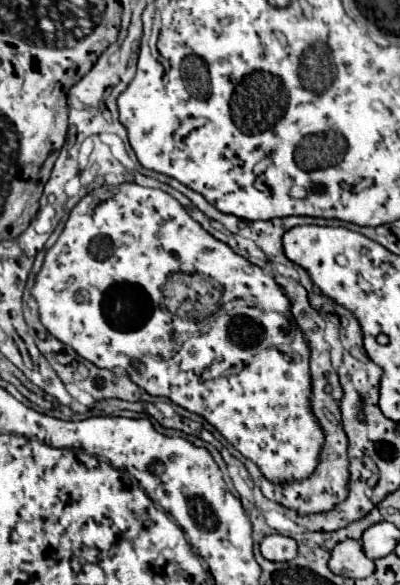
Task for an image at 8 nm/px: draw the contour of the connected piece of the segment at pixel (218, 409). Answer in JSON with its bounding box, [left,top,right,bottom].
[31,182,325,484]

